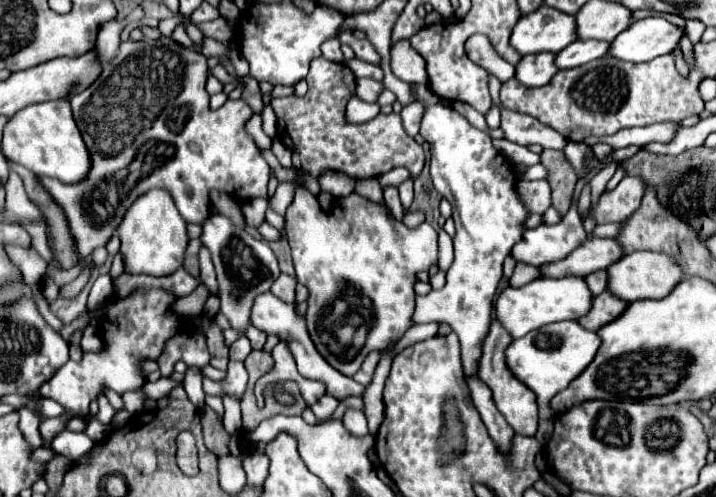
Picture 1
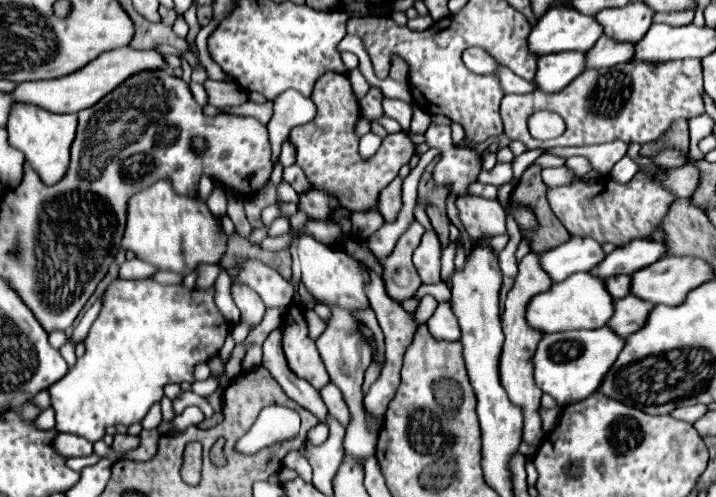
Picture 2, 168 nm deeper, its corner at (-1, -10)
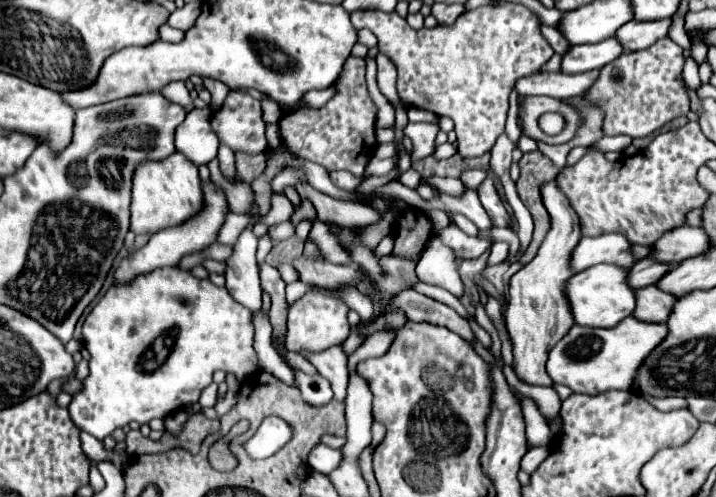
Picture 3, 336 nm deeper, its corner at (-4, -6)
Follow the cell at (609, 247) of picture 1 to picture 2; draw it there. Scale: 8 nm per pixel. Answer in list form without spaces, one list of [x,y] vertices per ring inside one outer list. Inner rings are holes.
[[[634,240],[626,246],[616,248],[612,254],[608,254],[604,258],[604,262],[600,262],[600,266],[596,270],[592,270],[592,274],[596,272],[600,278],[610,278],[610,276],[618,276],[618,274],[634,274],[634,272],[646,268],[648,264],[658,262],[666,254],[668,254],[666,242]]]

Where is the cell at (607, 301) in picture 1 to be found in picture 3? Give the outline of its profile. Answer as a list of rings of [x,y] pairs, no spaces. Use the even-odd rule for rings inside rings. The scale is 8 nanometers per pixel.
[[[657,286],[639,288],[635,290],[635,296],[637,296],[637,306],[633,310],[633,318],[651,324],[659,324],[667,320],[675,298],[667,292],[661,292]]]

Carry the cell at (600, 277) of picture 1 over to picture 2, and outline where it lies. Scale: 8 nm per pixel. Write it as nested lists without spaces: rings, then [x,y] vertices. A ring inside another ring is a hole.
[[[616,276],[616,278],[608,278],[606,280],[606,288],[612,292],[612,296],[618,300],[618,298],[624,298],[626,294],[630,294],[630,280],[632,276]]]

